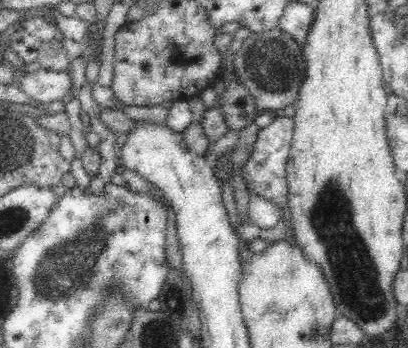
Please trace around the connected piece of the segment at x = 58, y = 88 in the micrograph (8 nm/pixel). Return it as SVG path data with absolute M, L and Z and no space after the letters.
M39 69L30 73L18 74L16 83L23 92L35 100L48 103L60 100L72 86L69 70Z

